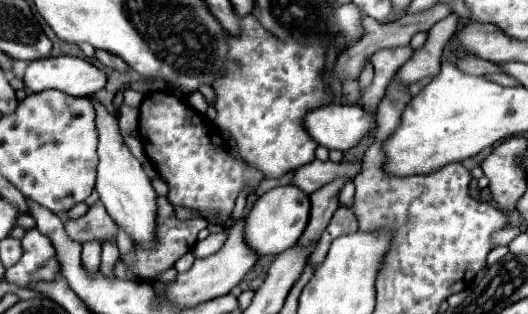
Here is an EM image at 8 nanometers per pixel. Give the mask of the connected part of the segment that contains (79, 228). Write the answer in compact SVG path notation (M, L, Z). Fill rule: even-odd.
M98 200L82 218L78 220L66 220L64 224L68 238L76 242L84 240L110 240L116 238L116 222L108 216L104 204Z

